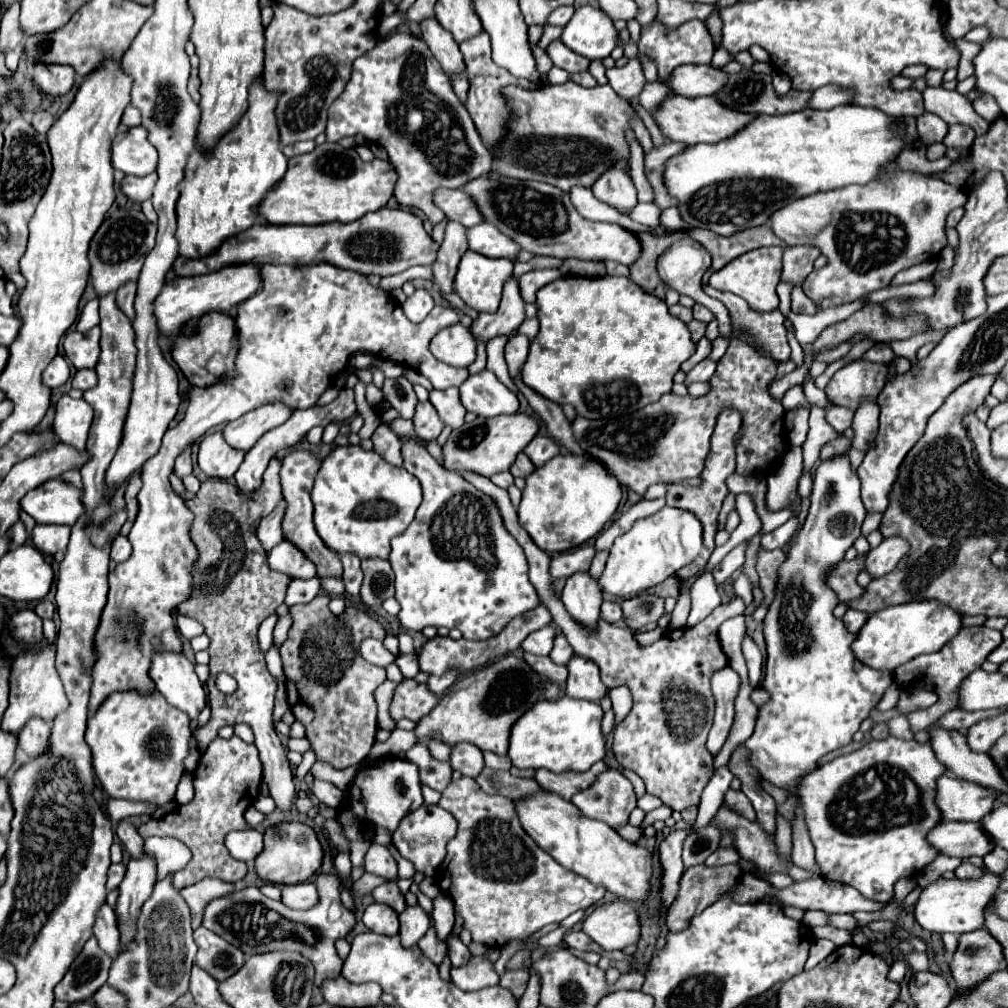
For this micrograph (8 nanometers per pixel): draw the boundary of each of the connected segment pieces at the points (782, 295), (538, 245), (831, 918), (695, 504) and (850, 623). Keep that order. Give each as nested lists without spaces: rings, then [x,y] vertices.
[[[780,281],[777,285],[776,292],[779,297],[778,309],[787,318],[788,313],[791,311],[791,292],[793,286],[790,283]]]
[[[477,177],[463,185],[461,191],[473,199],[487,223],[493,223],[523,251],[529,251],[533,255],[551,255],[559,259],[577,257],[591,261],[613,259],[623,265],[631,265],[631,261],[639,257],[639,245],[635,245],[635,237],[631,237],[631,231],[613,223],[595,223],[581,217],[571,205],[569,195],[547,183],[509,177]]]
[[[831,913],[831,915],[827,915],[827,923],[829,925],[833,925],[833,927],[839,927],[839,929],[855,929],[855,919],[853,919],[853,915],[835,915],[835,913]]]
[[[735,411],[721,413],[719,421],[715,425],[715,433],[711,437],[711,453],[709,453],[707,465],[705,465],[705,469],[701,473],[701,477],[703,477],[701,487],[687,489],[687,487],[681,487],[681,485],[669,485],[669,491],[667,491],[667,497],[665,497],[667,505],[669,507],[687,509],[687,511],[695,513],[699,517],[699,521],[703,523],[703,551],[699,553],[699,557],[691,565],[687,565],[687,567],[683,567],[683,569],[677,571],[677,577],[681,577],[681,579],[687,579],[687,577],[695,575],[697,571],[701,571],[707,565],[707,561],[711,557],[711,551],[715,547],[713,537],[715,537],[715,527],[717,527],[717,515],[721,511],[721,503],[723,503],[725,495],[729,493],[727,487],[725,487],[725,479],[735,471],[735,435],[737,435],[739,429],[741,429],[741,417],[739,417],[739,413],[735,413]]]
[[[849,609],[845,615],[843,615],[843,623],[847,625],[847,629],[851,633],[859,633],[861,627],[867,623],[869,615],[863,613],[863,611],[857,611],[857,609]]]

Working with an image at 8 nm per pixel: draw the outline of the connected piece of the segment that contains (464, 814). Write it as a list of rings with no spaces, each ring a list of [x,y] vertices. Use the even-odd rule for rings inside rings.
[[[461,777],[459,781],[449,783],[449,787],[441,793],[441,807],[457,819],[459,829],[455,839],[447,843],[447,857],[441,863],[439,889],[451,895],[455,915],[463,919],[463,927],[471,931],[473,941],[487,947],[503,947],[511,941],[523,941],[541,927],[559,923],[567,915],[579,909],[589,909],[603,899],[603,887],[591,885],[585,877],[563,869],[523,831],[511,799],[501,795],[487,795],[481,791],[475,779]]]

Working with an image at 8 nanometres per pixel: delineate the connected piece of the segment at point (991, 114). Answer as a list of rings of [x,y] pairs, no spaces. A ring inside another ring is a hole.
[[[983,95],[983,97],[979,97],[975,103],[973,103],[973,107],[975,107],[975,111],[981,115],[981,117],[985,117],[987,121],[993,121],[993,119],[997,119],[999,115],[1001,115],[1001,109],[999,109],[999,105],[995,103],[995,99],[991,97],[991,95]]]

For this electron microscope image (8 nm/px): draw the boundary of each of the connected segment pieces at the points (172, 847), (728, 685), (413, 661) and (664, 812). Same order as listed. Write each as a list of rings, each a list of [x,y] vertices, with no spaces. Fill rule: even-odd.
[[[149,837],[145,841],[145,853],[155,859],[157,881],[183,869],[192,858],[189,847],[171,837]]]
[[[731,667],[717,671],[711,679],[711,689],[713,689],[717,707],[715,707],[713,727],[711,727],[711,733],[709,733],[709,739],[707,739],[707,749],[713,757],[721,751],[721,747],[727,739],[731,721],[733,721],[733,701],[737,697],[739,685],[741,685],[739,675]]]
[[[401,655],[395,661],[403,673],[403,677],[415,677],[419,673],[419,661],[417,655]]]
[[[661,805],[659,809],[647,813],[647,817],[645,817],[645,821],[643,821],[641,827],[647,827],[647,825],[651,825],[651,823],[657,821],[657,819],[667,819],[667,817],[671,817],[671,813],[673,813],[673,811],[671,811],[667,805]]]

